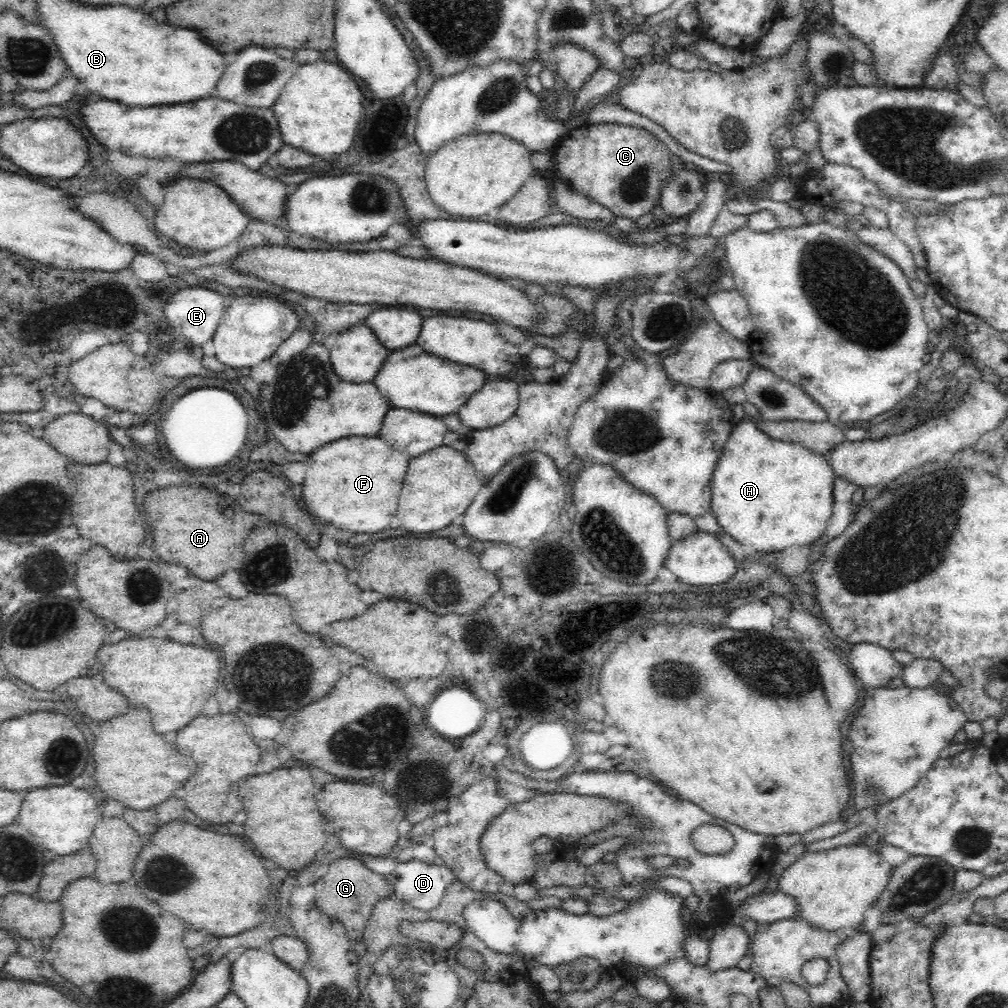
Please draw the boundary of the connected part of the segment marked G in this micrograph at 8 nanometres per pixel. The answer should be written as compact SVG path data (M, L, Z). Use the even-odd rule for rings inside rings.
M342 857L329 862L328 872L315 881L314 905L318 910L336 917L347 931L348 939L354 944L363 941L367 920L373 906L382 898L392 896L394 886L384 879L382 873L366 867L358 858Z

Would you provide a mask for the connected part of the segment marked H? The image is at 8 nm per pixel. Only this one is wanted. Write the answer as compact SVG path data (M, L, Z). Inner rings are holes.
M743 419L735 423L730 438L726 440L724 451L718 458L718 463L716 464L710 484L710 505L716 519L718 520L718 525L722 526L725 534L732 536L732 538L740 544L754 546L756 552L771 553L777 550L782 550L787 546L792 546L792 544L812 544L816 538L820 538L820 536L824 534L824 530L826 530L826 522L828 522L828 518L832 516L832 503L834 502L833 485L836 478L833 468L830 467L830 464L828 464L822 454L811 452L810 449L805 448L798 443L774 440L767 434L764 434L761 430L758 430L758 427L755 425L755 420Z

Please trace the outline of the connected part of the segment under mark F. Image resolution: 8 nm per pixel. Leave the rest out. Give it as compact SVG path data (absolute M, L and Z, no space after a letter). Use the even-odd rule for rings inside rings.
M350 436L314 450L306 468L302 496L312 516L350 532L380 532L388 528L396 514L408 456L384 444L378 436Z

